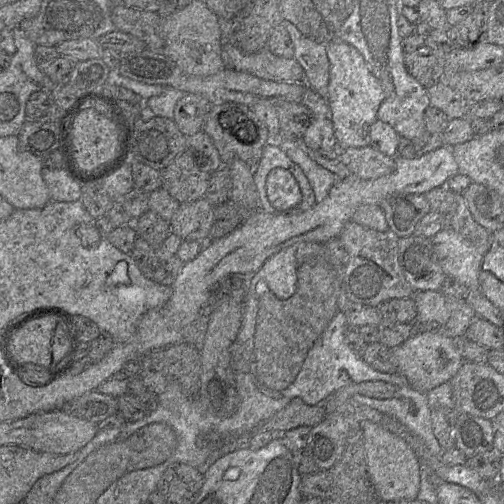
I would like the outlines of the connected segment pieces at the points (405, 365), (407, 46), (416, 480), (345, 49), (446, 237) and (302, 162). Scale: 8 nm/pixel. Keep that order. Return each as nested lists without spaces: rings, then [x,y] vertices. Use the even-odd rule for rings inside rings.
[[[417,332],[391,351],[396,361],[397,373],[406,378],[410,387],[426,394],[450,381],[464,363],[456,339],[431,332]]]
[[[412,34],[403,39],[402,49],[408,73],[423,87],[441,81],[447,55],[429,36]]]
[[[370,420],[362,422],[362,434],[368,475],[376,496],[383,501],[417,499],[422,476],[422,461],[409,437],[396,434]]]
[[[333,39],[327,44],[330,79],[327,102],[331,113],[338,149],[361,148],[370,145],[370,127],[378,119],[378,109],[385,98],[382,86],[369,70],[362,54],[352,45]]]
[[[452,227],[443,228],[431,240],[445,275],[456,279],[471,291],[480,291],[479,273],[489,245],[474,245]]]
[[[282,139],[279,144],[284,148],[287,156],[302,169],[314,191],[316,202],[319,203],[328,196],[337,177],[312,160],[297,141],[301,139]]]

